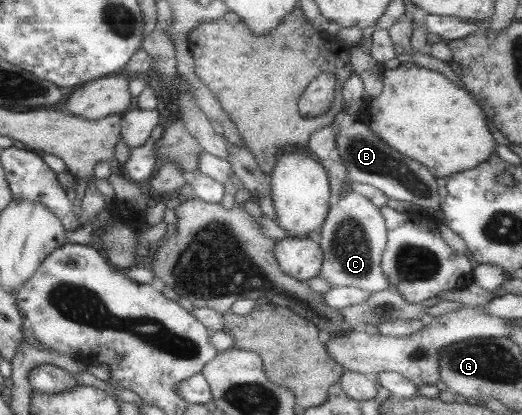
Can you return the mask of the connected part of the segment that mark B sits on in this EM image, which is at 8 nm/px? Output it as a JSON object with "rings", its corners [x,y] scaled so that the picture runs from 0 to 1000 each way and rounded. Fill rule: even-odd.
{"rings":[[[659,265],[642,280],[642,292],[653,308],[644,328],[646,361],[665,405],[669,436],[711,443],[745,477],[787,487],[830,513],[833,533],[841,525],[847,492],[841,446],[837,427],[826,419],[816,400],[749,357],[730,330],[722,330],[722,320],[715,320],[715,313],[692,296],[682,275]]]}

